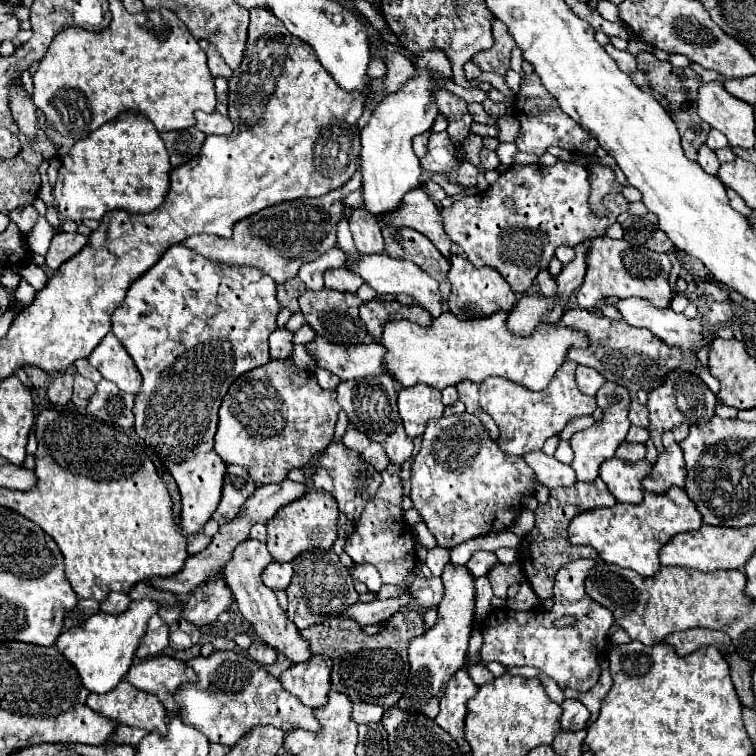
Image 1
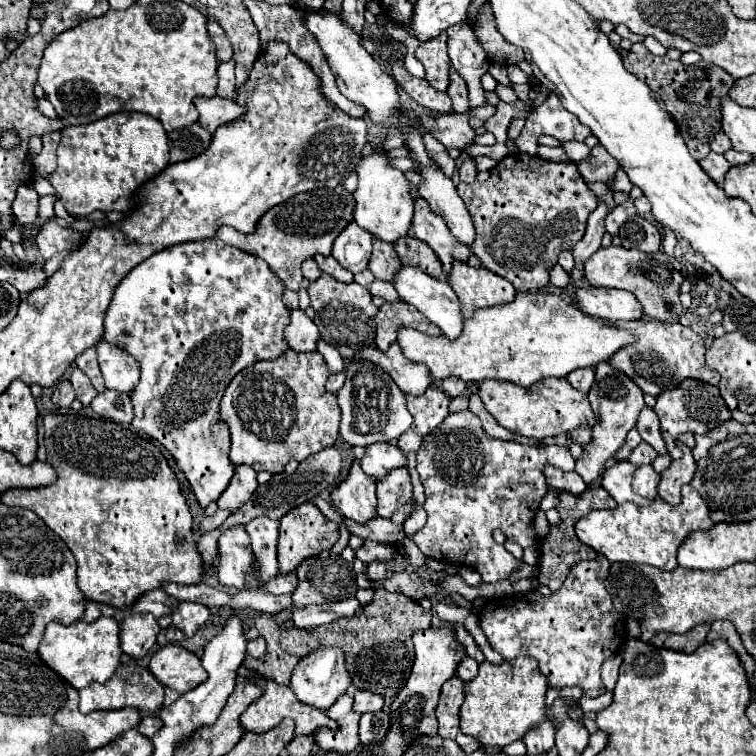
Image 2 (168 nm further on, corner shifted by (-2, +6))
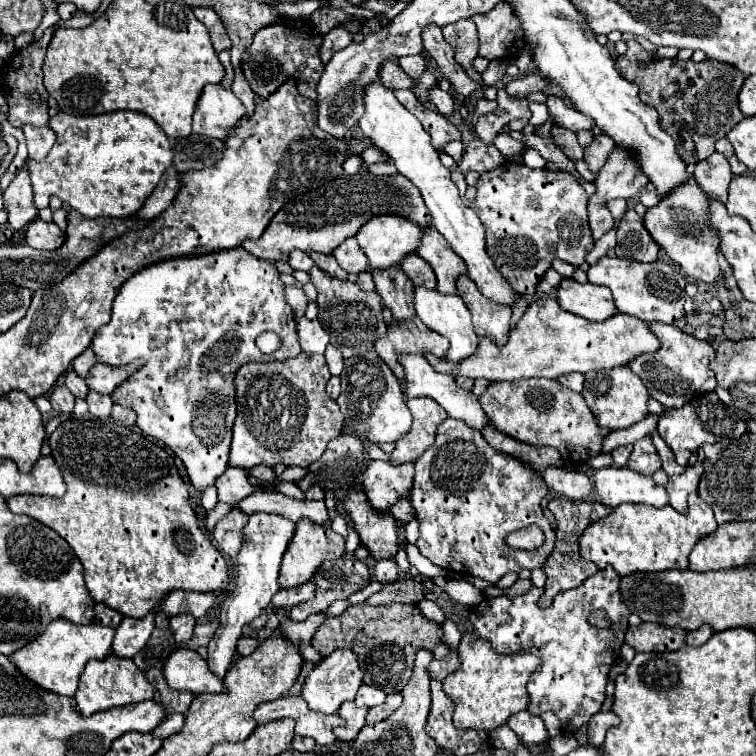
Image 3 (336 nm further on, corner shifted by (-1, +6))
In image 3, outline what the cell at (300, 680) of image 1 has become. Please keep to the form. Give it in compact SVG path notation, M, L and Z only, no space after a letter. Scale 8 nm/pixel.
M338 649L332 655L324 657L304 679L304 687L302 687L302 699L308 703L308 707L312 711L320 711L320 713L336 713L340 703L344 701L352 701L358 687L362 685L362 671L358 667L356 655L352 651L346 649Z

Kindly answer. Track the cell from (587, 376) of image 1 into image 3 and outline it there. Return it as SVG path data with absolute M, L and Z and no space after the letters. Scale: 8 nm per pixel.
M568 373L568 375L558 377L558 381L564 387L568 387L568 389L572 389L576 393L582 393L582 387L584 387L584 375L582 373Z

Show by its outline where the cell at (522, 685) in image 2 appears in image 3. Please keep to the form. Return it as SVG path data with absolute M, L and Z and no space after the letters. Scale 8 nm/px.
M464 633L460 641L460 669L442 681L444 691L452 697L454 709L454 727L456 729L478 729L492 733L494 729L506 725L506 721L518 713L528 709L528 691L526 683L540 665L540 659L532 653L518 655L496 655L486 643L486 639L478 639L474 633Z

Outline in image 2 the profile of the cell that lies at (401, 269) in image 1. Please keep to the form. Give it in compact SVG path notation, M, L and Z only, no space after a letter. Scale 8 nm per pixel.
M401 267L399 273L395 275L395 281L393 281L399 297L413 305L415 309L419 309L433 325L437 325L443 335L447 339L457 339L463 331L463 315L461 315L461 305L459 305L459 299L455 295L455 291L451 289L449 283L443 283L443 281L437 281L437 279L431 279L427 273L419 271L417 267Z

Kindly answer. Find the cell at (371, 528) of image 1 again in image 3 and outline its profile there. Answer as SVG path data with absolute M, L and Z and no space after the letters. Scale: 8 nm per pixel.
M400 497L392 507L390 507L390 513L396 515L402 523L408 523L416 517L416 511L412 507L412 499L410 497Z

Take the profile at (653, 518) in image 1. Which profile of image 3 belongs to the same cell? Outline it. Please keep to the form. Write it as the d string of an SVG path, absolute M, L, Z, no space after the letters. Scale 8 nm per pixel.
M692 493L688 497L688 515L678 513L670 505L634 505L622 503L610 515L598 519L586 527L580 535L580 555L586 561L594 561L600 569L612 565L618 575L634 571L668 571L686 569L688 555L698 539L714 533L718 527L714 513L702 499Z

